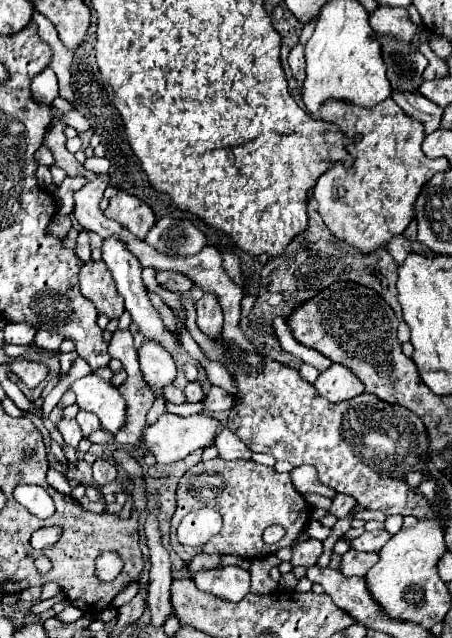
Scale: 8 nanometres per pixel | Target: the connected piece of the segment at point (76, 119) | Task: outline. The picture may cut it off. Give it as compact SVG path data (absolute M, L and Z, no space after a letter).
M70 110L70 112L62 114L62 124L64 124L64 126L72 126L72 128L76 128L78 132L86 132L86 130L90 128L88 120L86 120L78 110Z

